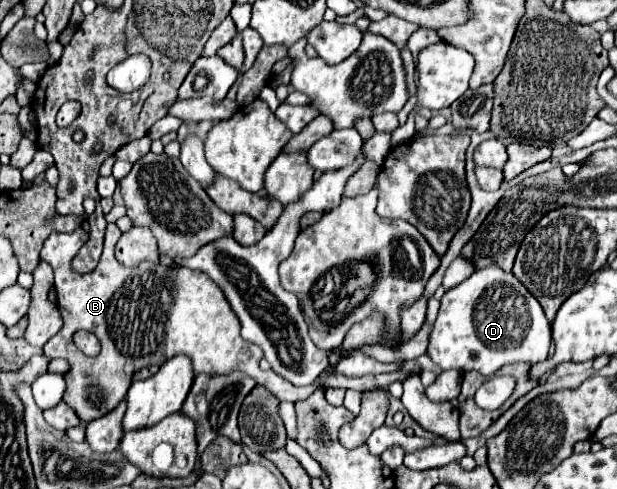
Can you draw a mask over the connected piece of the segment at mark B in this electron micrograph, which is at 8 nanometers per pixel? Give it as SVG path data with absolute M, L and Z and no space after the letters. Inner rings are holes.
M115 223L107 225L105 231L105 247L99 259L99 265L91 273L75 273L71 269L71 261L77 251L85 245L87 233L79 227L73 233L51 233L41 249L41 259L47 261L55 271L55 293L57 307L63 315L61 331L47 341L43 347L47 357L63 357L71 363L71 371L65 375L67 395L63 401L71 405L77 415L89 423L119 405L119 401L127 395L131 385L131 375L137 369L149 365L161 365L171 359L175 353L187 353L193 361L195 373L207 371L209 375L223 375L227 371L247 371L257 379L259 385L275 389L275 395L281 401L297 403L307 399L319 385L323 389L343 387L355 391L367 389L387 389L391 383L403 383L412 372L397 371L383 375L365 375L365 377L345 377L341 373L325 373L313 385L307 387L291 387L291 383L283 383L273 373L265 373L259 369L261 351L253 343L241 337L241 323L231 311L229 301L223 291L211 281L205 273L185 269L185 267L163 267L151 261L139 263L137 269L129 269L117 263L113 257L115 249ZM167 273L167 279L165 279ZM123 285L125 285L125 301L123 301ZM79 329L87 329L95 333L101 341L101 353L97 357L83 355L77 347L73 347L73 333ZM275 377L275 381L271 381Z

